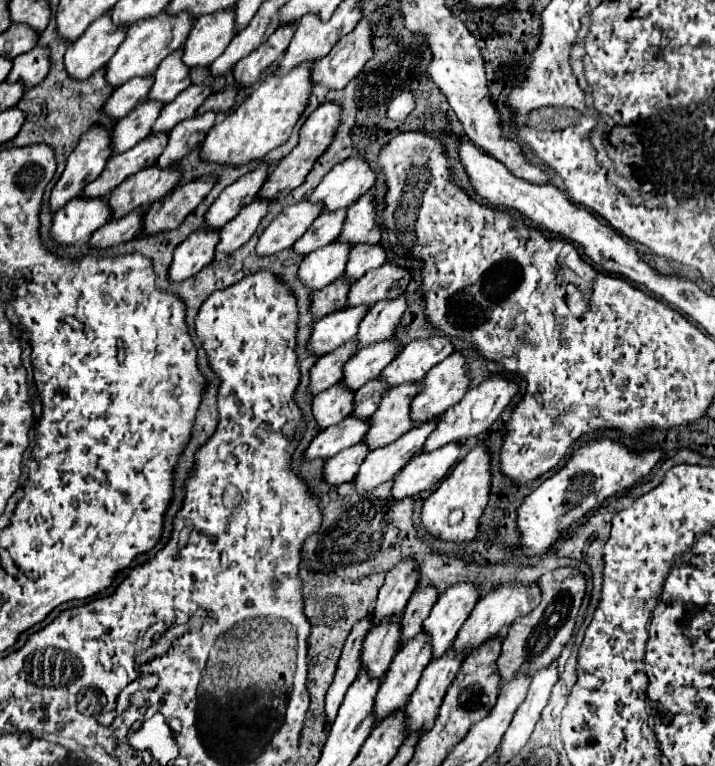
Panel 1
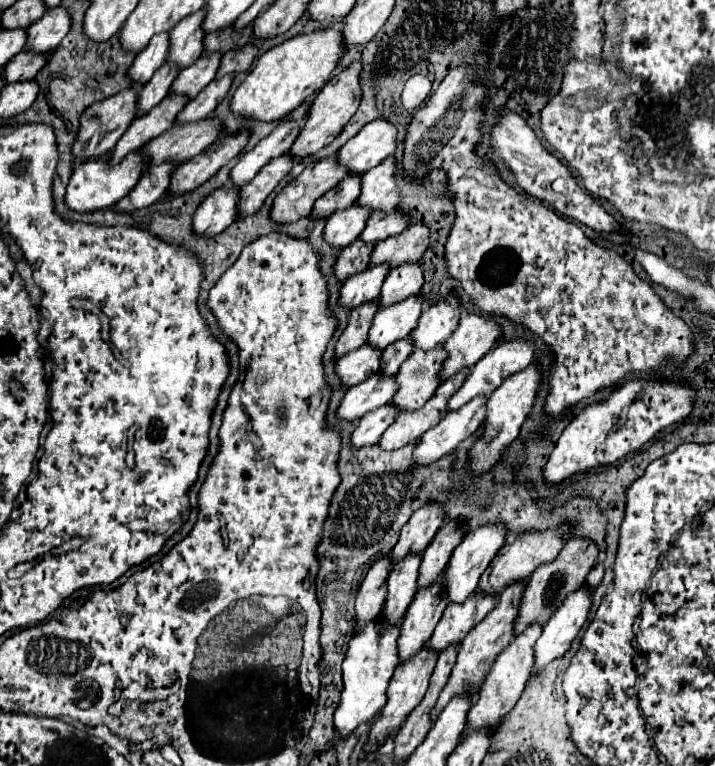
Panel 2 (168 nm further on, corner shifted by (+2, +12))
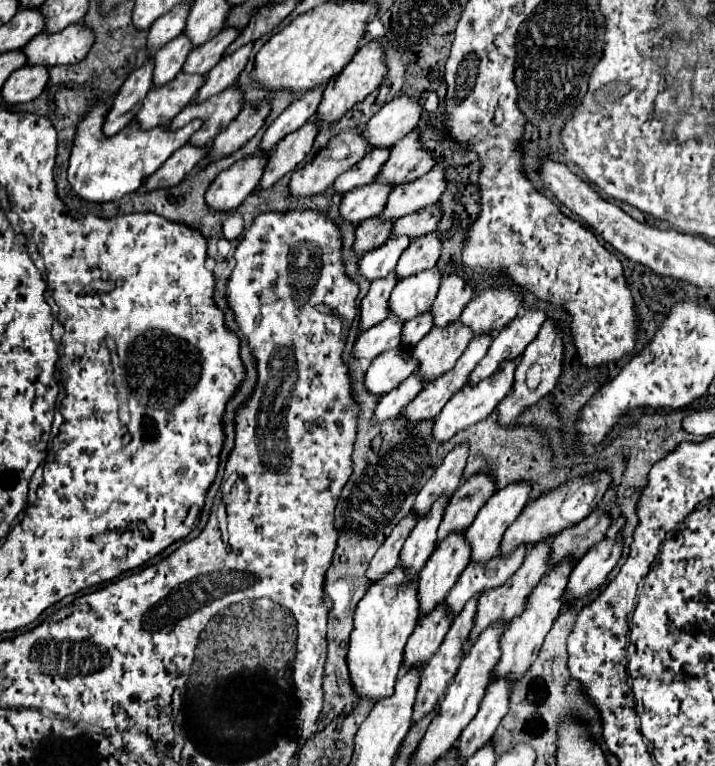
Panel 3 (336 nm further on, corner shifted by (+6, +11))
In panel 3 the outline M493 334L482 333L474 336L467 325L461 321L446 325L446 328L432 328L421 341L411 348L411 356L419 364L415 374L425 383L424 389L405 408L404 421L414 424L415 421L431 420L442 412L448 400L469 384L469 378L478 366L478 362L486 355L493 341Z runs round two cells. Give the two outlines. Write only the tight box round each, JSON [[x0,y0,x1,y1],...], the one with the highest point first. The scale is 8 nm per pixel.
[[411,321,474,383],[402,333,493,424]]

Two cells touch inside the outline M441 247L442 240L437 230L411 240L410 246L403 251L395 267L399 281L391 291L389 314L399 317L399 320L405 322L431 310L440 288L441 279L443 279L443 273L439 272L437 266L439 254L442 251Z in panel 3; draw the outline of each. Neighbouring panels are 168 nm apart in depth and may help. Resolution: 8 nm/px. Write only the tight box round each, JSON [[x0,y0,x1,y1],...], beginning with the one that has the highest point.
[[395,230,442,280],[389,266,441,322]]

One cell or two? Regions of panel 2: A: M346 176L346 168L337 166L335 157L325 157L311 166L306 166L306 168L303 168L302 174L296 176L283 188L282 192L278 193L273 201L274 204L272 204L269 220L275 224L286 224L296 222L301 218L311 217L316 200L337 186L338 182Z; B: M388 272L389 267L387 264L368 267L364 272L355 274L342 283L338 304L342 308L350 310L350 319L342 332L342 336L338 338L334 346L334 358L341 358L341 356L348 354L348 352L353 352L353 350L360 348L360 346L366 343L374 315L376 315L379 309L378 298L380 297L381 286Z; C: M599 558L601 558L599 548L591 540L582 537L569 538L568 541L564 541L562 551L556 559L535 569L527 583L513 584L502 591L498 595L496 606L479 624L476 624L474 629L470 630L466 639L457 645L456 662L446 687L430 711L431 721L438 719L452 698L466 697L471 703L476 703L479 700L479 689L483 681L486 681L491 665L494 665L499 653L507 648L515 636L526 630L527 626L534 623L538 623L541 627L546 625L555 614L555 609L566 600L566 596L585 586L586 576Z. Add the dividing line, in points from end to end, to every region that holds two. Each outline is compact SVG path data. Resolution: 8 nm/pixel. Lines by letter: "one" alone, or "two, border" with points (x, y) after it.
A: one
B: two, border (377, 299), (362, 303), (350, 311)
C: two, border (525, 583), (514, 621), (513, 632), (515, 635)

